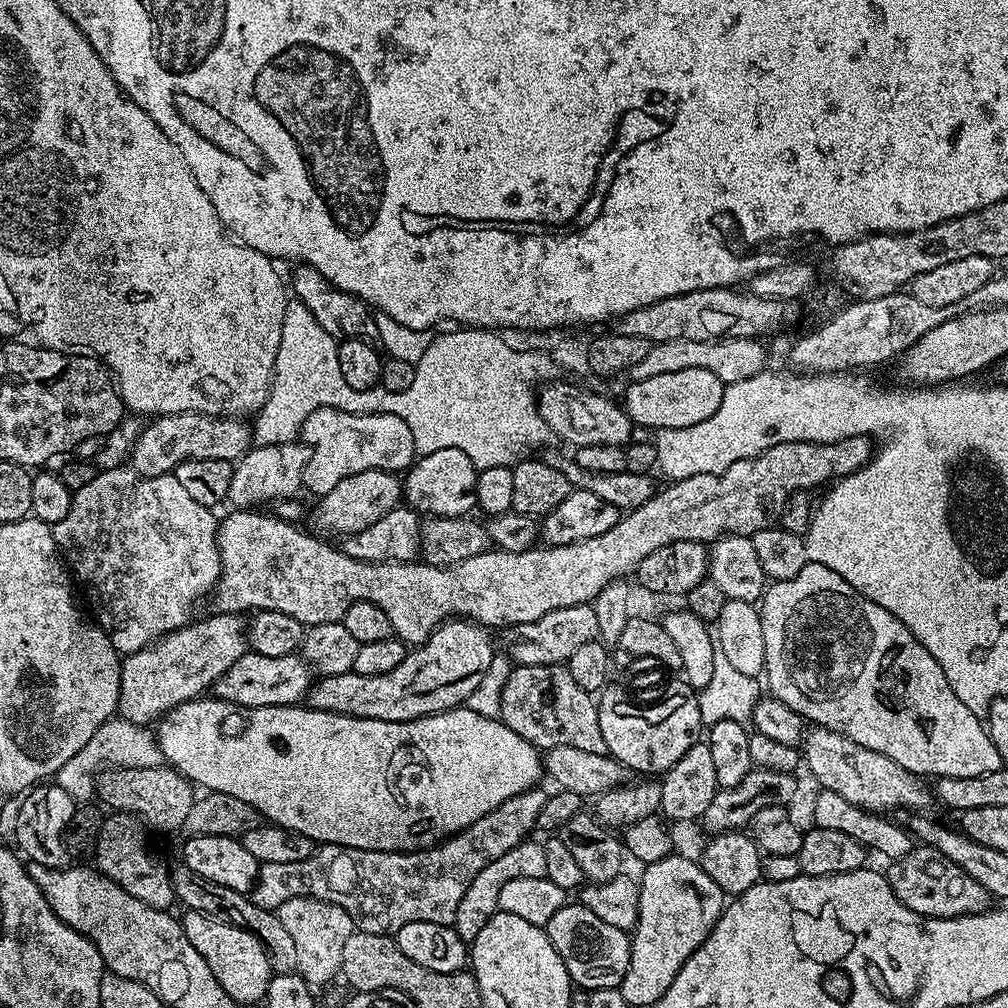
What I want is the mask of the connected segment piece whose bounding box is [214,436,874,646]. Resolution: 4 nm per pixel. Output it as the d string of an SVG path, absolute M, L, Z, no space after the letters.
M847 436L844 440L834 440L831 444L811 444L805 440L795 440L794 442L782 442L778 446L770 446L770 450L766 450L757 456L751 456L745 460L734 462L729 468L723 468L721 472L711 472L710 474L694 474L685 480L678 480L669 483L668 488L661 487L655 496L650 498L650 502L646 502L646 506L638 506L633 512L621 515L620 521L610 530L606 530L606 534L602 534L598 538L588 538L582 542L574 542L573 544L553 544L551 546L537 546L526 550L525 552L501 552L499 550L489 550L478 554L474 558L470 558L461 564L453 564L451 566L437 566L434 564L425 564L423 562L409 562L407 564L371 564L370 562L362 562L358 558L350 558L339 547L331 548L328 544L323 544L311 531L299 532L296 529L295 523L284 520L278 515L269 514L264 510L232 510L229 511L229 516L219 521L216 529L216 541L220 547L220 576L216 579L216 586L214 589L214 597L216 596L216 612L235 612L237 614L248 614L253 610L262 612L281 612L282 614L290 614L290 618L298 618L298 622L302 622L305 626L313 624L325 624L326 622L340 622L343 621L346 610L350 610L350 606L354 606L354 602L374 602L374 606L382 606L382 610L386 610L386 615L390 618L392 623L392 631L399 639L403 640L409 646L419 646L440 627L441 624L453 619L463 618L466 620L475 620L476 623L487 626L489 629L497 630L496 628L504 628L515 626L518 624L529 624L538 618L542 618L546 614L550 614L550 610L562 610L566 606L578 606L579 604L591 604L596 599L597 594L602 591L607 584L627 577L629 574L635 573L637 566L642 562L642 558L647 558L649 554L654 554L654 550L662 550L662 546L670 546L674 542L682 542L683 540L699 540L701 542L712 542L722 536L753 536L758 530L763 528L773 527L777 523L778 517L784 510L784 506L789 499L796 493L807 493L810 488L816 488L819 484L827 485L829 482L835 482L841 476L849 476L857 472L859 468L864 467L874 455L873 441L866 436Z

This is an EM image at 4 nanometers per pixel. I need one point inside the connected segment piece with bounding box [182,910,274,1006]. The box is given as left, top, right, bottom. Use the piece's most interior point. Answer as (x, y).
(238, 958)

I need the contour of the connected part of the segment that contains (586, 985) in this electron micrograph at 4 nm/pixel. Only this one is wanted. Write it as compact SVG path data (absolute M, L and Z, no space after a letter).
M566 902L546 926L554 950L562 958L573 985L580 990L619 988L630 966L632 941L629 933L602 922L586 906L579 902Z

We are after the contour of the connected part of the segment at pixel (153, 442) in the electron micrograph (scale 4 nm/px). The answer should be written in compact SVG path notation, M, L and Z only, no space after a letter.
M179 412L169 416L157 416L154 422L141 431L138 442L134 442L130 457L130 467L137 477L166 476L175 473L176 468L187 460L201 460L202 458L218 458L233 462L246 455L253 447L251 427L243 419L231 416L208 416L204 412Z

